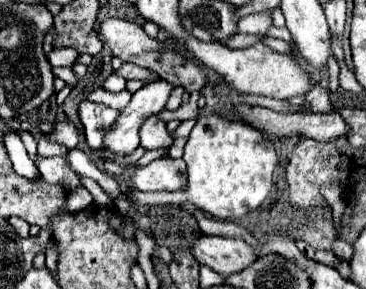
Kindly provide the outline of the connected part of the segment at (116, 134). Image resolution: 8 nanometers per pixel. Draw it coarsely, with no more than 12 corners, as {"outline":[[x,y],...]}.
{"outline":[[174,85],[136,91],[106,133],[104,151],[130,155],[142,121],[166,107]]}

